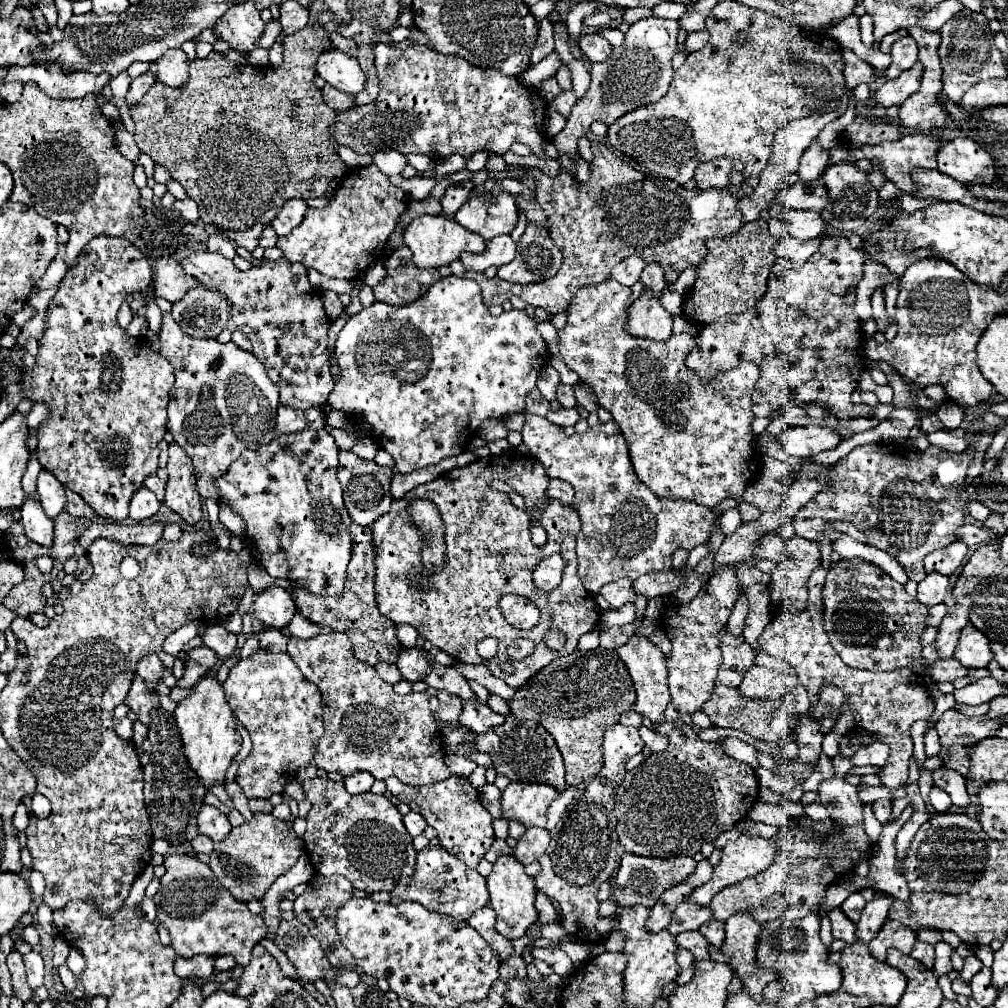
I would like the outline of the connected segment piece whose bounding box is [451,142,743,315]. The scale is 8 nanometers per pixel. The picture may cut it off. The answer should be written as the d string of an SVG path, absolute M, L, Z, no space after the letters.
M592 142L591 149L591 179L585 183L561 175L561 169L557 177L549 177L537 167L523 167L525 175L535 179L535 197L545 215L549 215L551 239L563 253L569 253L555 277L533 285L515 285L499 277L489 279L485 273L465 271L459 259L451 263L451 271L457 277L473 277L479 283L487 307L521 297L527 305L543 307L549 315L557 315L569 307L573 291L607 281L611 269L629 255L639 255L647 263L659 263L665 269L673 267L681 273L705 259L711 237L733 235L743 227L737 199L727 189L687 191L685 185L673 179L637 171L631 161L621 159L607 143Z

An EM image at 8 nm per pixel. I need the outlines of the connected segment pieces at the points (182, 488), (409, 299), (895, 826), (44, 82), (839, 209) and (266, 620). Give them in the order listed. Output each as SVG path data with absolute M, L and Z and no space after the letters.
M169 445L169 483L165 489L165 505L179 513L191 527L195 527L203 519L201 497L195 489L195 473L193 463L185 451L177 445Z
M409 247L393 251L393 255L385 261L385 269L387 275L373 289L375 299L399 307L413 303L413 299L419 299L433 283L437 283L437 279L441 279L437 271L415 267Z
M908 804L897 823L883 825L883 831L879 835L879 843L876 846L876 854L869 861L869 879L873 879L875 891L885 891L887 895L893 895L897 899L909 899L905 877L895 873L895 839L899 829L913 814L913 807Z
M27 65L27 67L9 67L9 73L3 81L35 81L49 97L57 99L75 99L85 97L89 93L99 93L111 77L107 73L89 73L89 71L75 71L63 73L61 67L53 65Z
M851 163L827 167L821 181L829 191L829 203L821 211L821 219L827 223L833 219L867 219L879 207L877 191L867 181L867 173Z
M269 587L255 597L253 613L263 627L283 629L295 615L295 603L283 587Z

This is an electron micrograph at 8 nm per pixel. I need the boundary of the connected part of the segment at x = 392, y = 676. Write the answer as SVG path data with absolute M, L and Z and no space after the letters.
M379 663L379 665L375 667L375 671L379 673L379 677L381 677L383 681L387 681L387 683L391 683L391 685L395 685L395 683L403 681L403 677L401 677L401 673L399 673L397 665L389 665L389 663Z

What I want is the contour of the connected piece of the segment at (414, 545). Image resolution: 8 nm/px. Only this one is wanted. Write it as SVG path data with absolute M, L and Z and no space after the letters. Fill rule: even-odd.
M503 453L477 459L465 467L455 467L441 477L419 485L407 495L407 499L395 499L391 511L381 515L373 525L373 545L375 545L375 601L381 615L393 619L393 623L413 625L421 637L431 641L433 647L445 651L455 661L479 665L483 659L477 653L477 643L485 637L495 637L499 641L499 651L493 659L485 661L489 671L503 679L511 687L523 687L529 677L537 675L553 659L569 655L577 649L579 637L593 631L599 623L599 607L577 575L577 553L575 539L579 533L579 515L569 511L561 501L551 499L543 513L537 511L537 501L547 497L549 477L541 463L529 455ZM493 479L501 479L511 485L525 501L525 509L511 503L507 493L489 487ZM413 499L429 499L437 505L443 519L443 539L445 539L445 569L433 573L425 569L421 561L423 533L415 527L407 513L407 505ZM531 521L539 521L547 531L547 543L537 547L531 541ZM559 553L565 559L563 581L551 593L539 591L533 583L533 571L547 555ZM503 595L521 595L537 603L541 611L537 631L521 631L511 627L501 611L499 599ZM551 629L559 629L565 635L565 647L553 651L545 645ZM525 637L535 643L531 657L523 661L511 661L507 657L507 647L513 639ZM511 661L515 667L513 675L501 671L501 663Z

